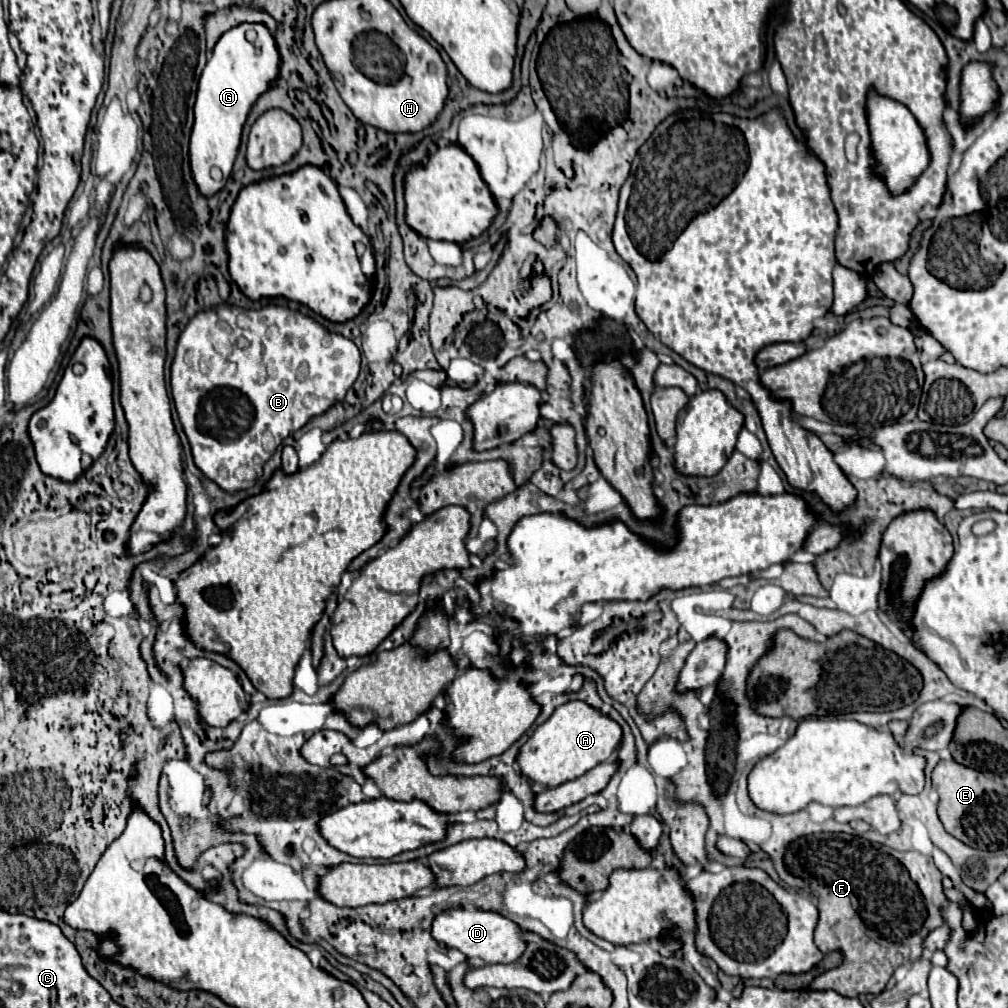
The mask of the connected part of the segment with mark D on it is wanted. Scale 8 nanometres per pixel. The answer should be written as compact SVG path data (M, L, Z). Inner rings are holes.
M458 906L458 908L450 908L442 912L438 918L434 918L432 934L446 948L456 948L464 952L468 958L482 958L488 964L516 962L526 950L526 940L524 940L526 932L514 920L498 912L480 910L480 908Z

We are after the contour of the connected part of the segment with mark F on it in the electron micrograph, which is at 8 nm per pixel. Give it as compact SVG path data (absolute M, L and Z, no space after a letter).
M812 834L798 838L790 846L786 852L786 864L792 874L806 878L818 892L820 920L814 934L818 948L824 952L844 952L844 962L838 968L812 980L810 988L814 990L836 990L842 996L858 996L858 990L866 990L866 994L880 994L894 968L906 960L918 960L930 930L944 924L942 910L950 900L942 888L942 872L936 868L930 856L920 852L898 852L852 834Z

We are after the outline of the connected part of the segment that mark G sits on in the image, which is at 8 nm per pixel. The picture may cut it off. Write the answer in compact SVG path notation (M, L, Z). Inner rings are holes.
M244 22L230 28L216 42L210 60L200 76L198 96L194 104L194 128L190 134L190 166L194 182L202 194L216 194L228 180L240 146L242 126L254 102L272 88L280 74L282 58L276 38L262 22ZM212 168L220 168L222 178L212 178Z

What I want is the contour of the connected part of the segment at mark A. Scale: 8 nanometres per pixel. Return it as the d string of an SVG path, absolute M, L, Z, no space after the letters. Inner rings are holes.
M570 700L558 706L548 722L536 728L528 742L520 748L518 762L522 774L536 784L558 786L576 780L596 764L608 760L622 742L622 728L616 720L582 700Z

